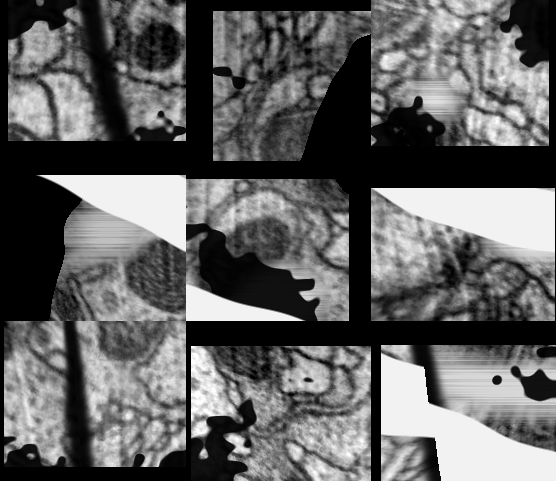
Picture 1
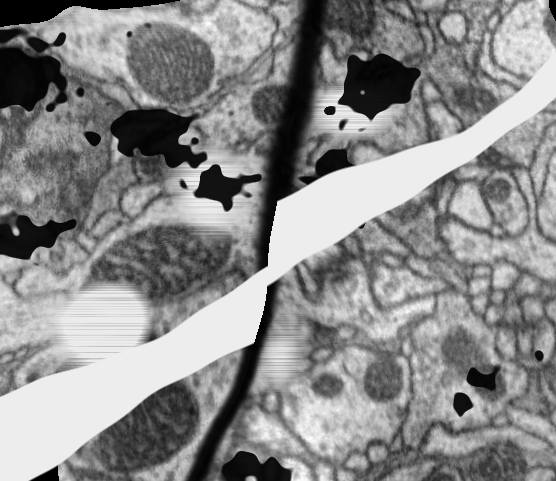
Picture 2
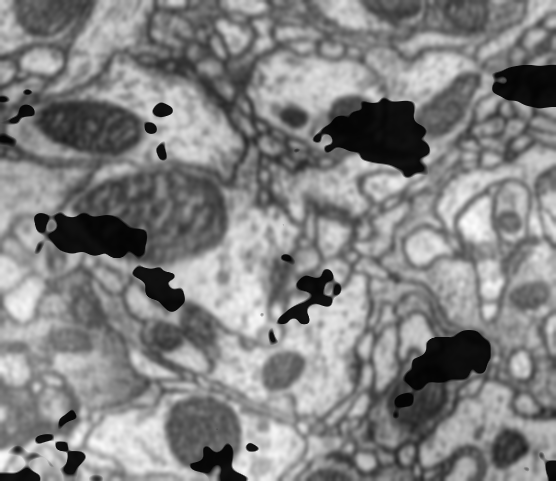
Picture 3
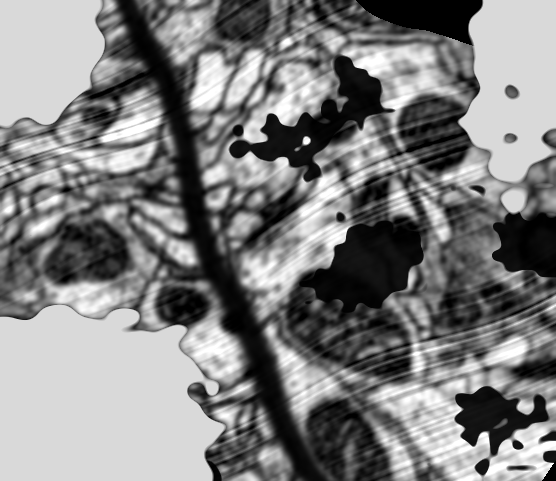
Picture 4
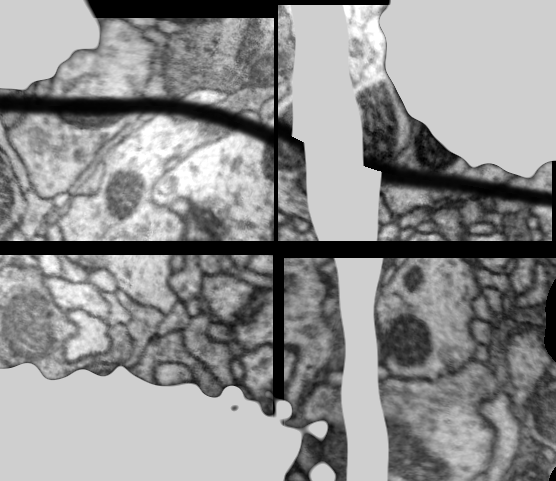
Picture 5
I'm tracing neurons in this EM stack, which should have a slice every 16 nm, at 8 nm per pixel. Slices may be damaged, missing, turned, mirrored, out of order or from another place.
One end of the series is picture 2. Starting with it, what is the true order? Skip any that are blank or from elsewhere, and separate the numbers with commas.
2, 5, 3, 1, 4

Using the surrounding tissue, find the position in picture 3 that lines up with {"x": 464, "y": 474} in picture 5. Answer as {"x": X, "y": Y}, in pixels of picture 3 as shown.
{"x": 465, "y": 62}

